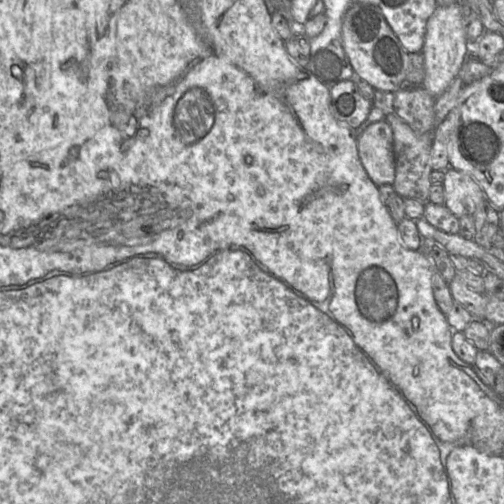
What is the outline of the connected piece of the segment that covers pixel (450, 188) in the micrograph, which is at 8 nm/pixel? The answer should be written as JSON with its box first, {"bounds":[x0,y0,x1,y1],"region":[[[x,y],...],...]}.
{"bounds":[444,167,486,217],"region":[[[449,167],[444,178],[445,206],[457,217],[473,215],[486,195],[469,174]]]}

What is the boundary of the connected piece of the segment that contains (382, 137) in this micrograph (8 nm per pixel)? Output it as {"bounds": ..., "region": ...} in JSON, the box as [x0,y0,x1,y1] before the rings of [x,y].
{"bounds":[357,120,396,185],"region":[[[385,120],[369,124],[357,137],[360,162],[376,185],[393,184],[396,174],[394,136]]]}

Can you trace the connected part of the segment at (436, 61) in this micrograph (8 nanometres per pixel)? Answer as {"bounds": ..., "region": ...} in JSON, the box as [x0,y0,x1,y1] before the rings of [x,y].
{"bounds":[422,2,471,98],"region":[[[461,2],[438,5],[428,19],[422,49],[425,78],[422,86],[433,97],[438,98],[450,86],[470,53],[471,44],[464,25],[464,9]]]}

